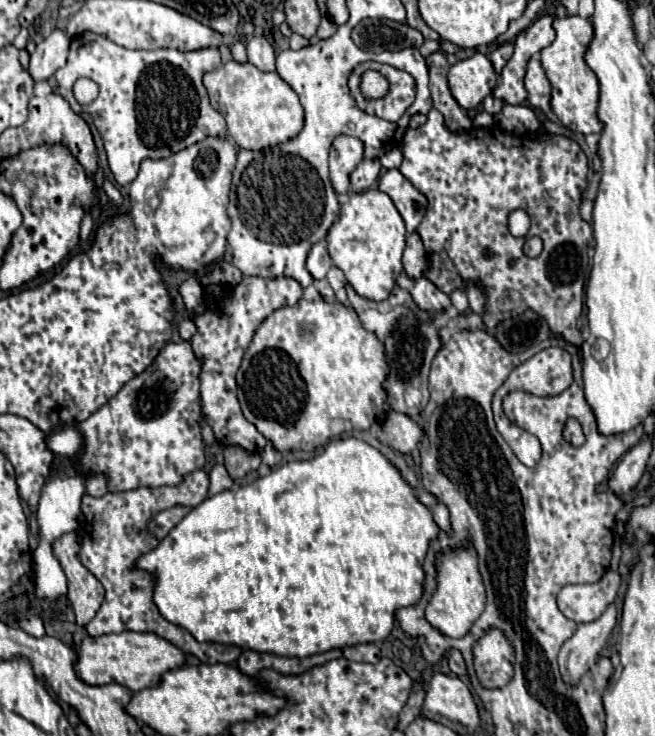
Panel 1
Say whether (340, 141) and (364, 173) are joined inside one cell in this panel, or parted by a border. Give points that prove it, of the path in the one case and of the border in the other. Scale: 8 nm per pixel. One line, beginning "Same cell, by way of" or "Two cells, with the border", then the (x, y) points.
Two cells, with the border (350, 192), (350, 175), (353, 173), (353, 170), (355, 170), (355, 168), (364, 159)

